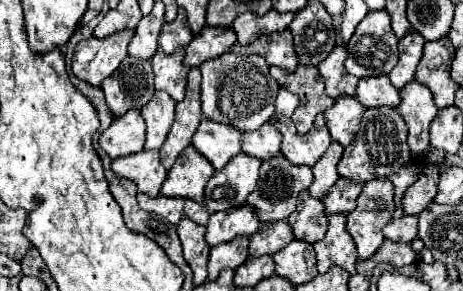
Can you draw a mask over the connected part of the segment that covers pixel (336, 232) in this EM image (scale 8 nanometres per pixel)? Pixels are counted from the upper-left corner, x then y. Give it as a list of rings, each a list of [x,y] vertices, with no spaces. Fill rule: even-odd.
[[[329,215],[329,229],[327,235],[317,241],[315,253],[317,253],[317,269],[319,273],[325,273],[331,265],[339,265],[349,273],[355,273],[355,261],[357,261],[357,251],[351,235],[345,229],[347,219],[345,215]]]

